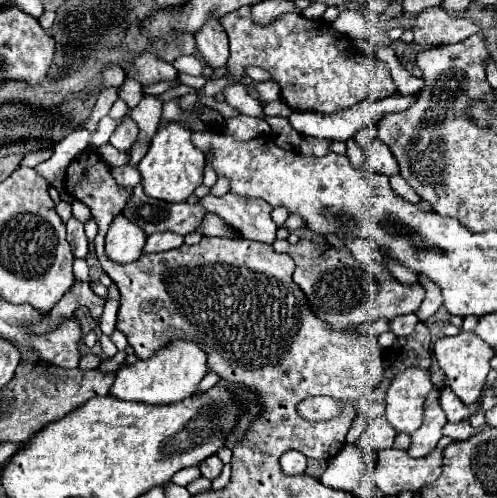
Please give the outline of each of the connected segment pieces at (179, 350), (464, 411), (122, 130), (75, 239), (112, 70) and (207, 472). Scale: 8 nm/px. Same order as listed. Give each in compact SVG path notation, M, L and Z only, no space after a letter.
M172 340L164 348L152 354L148 360L138 360L130 366L122 366L114 378L110 394L120 400L148 402L148 404L174 404L192 396L198 390L200 380L208 372L204 350L190 340Z
M446 386L446 388L442 388L442 392L440 392L440 406L442 406L442 410L444 410L446 416L448 416L448 422L462 422L462 420L468 420L472 414L478 412L480 402L476 402L476 404L464 404L464 402Z
M128 116L128 118L116 128L116 132L112 134L110 144L112 144L114 148L122 150L122 152L128 152L130 146L136 142L136 136L138 136L138 126L136 126L136 122Z
M70 218L66 222L66 228L68 228L68 242L72 246L74 258L86 258L88 240L86 240L86 234L84 234L84 226L76 218Z
M108 64L108 66L104 68L104 72L102 72L102 86L104 86L104 88L120 86L120 84L124 82L124 78L126 78L126 74L124 74L122 68L118 68L118 66L114 66L114 64Z
M214 454L214 456L206 458L206 460L200 464L200 472L202 472L202 476L204 476L204 478L214 480L214 478L218 478L218 476L220 476L222 466L224 466L224 464L222 464L222 462L220 462L220 458Z

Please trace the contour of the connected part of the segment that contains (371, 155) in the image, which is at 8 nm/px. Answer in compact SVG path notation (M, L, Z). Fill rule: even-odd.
M378 140L372 142L372 146L366 150L366 158L368 158L368 168L370 172L376 174L384 174L384 176L394 176L398 174L398 164L396 158L392 156L390 148Z

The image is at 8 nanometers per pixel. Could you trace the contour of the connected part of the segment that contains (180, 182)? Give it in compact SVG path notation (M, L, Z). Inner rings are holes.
M170 122L158 128L146 156L138 164L138 170L142 174L142 186L148 196L166 202L184 202L202 184L204 154L192 144L190 136L192 132L180 122Z

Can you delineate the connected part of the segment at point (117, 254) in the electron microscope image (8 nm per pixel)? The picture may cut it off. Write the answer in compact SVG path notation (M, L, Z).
M118 214L106 234L106 256L118 264L128 264L134 262L144 248L148 236L136 228L126 216Z

